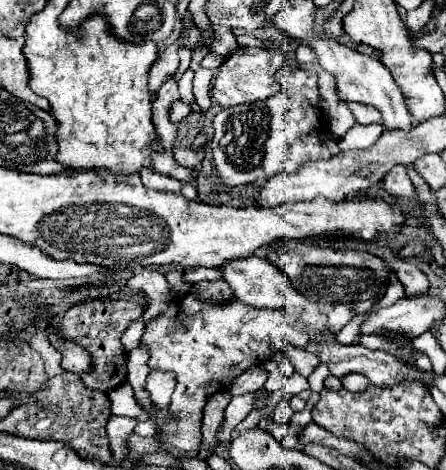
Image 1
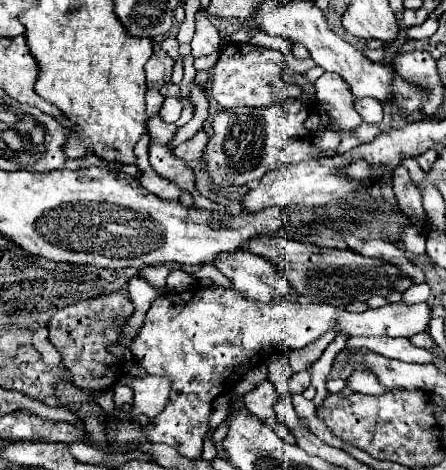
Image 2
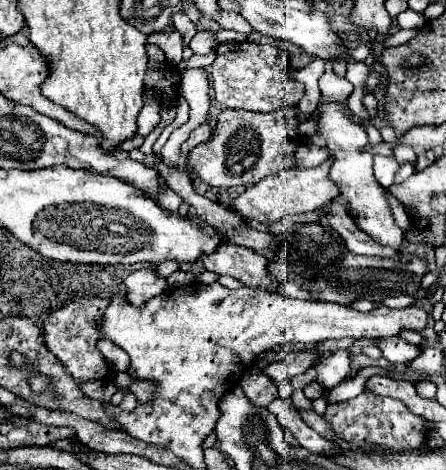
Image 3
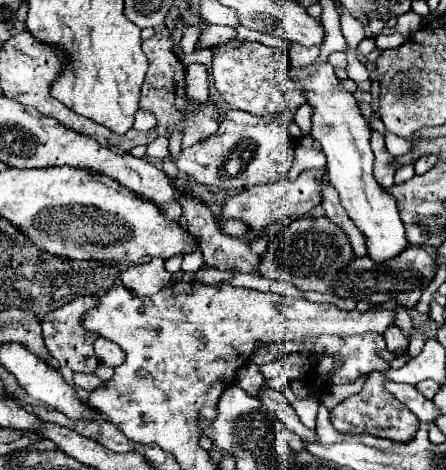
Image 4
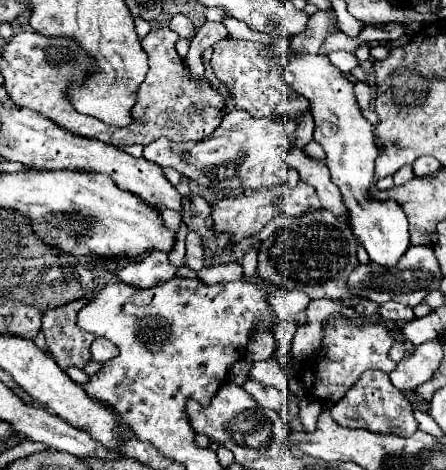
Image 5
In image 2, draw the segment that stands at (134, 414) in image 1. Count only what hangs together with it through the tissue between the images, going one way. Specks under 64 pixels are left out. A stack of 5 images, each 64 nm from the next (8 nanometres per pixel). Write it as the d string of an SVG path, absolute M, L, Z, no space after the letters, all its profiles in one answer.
M116 384L114 388L114 404L116 404L116 408L120 410L122 406L132 406L134 402L132 402L132 398L134 398L134 390L130 388L130 386L126 386L126 384Z

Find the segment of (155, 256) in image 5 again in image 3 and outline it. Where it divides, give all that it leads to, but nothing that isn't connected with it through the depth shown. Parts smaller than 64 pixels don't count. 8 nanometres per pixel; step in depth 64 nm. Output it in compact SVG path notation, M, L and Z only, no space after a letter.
M140 268L140 270L132 272L124 280L124 284L126 284L126 290L128 290L126 298L134 306L144 306L148 302L148 298L158 296L158 294L168 290L166 278L158 278L152 268Z

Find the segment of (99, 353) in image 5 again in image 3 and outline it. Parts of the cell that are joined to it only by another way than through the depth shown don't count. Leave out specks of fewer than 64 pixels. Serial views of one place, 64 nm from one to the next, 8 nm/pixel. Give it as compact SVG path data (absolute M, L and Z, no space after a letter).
M100 340L98 342L98 348L102 350L102 354L104 354L104 358L108 358L108 362L112 364L112 368L116 370L116 372L126 372L128 370L128 366L130 366L130 356L118 346L118 344L114 344L112 340Z

